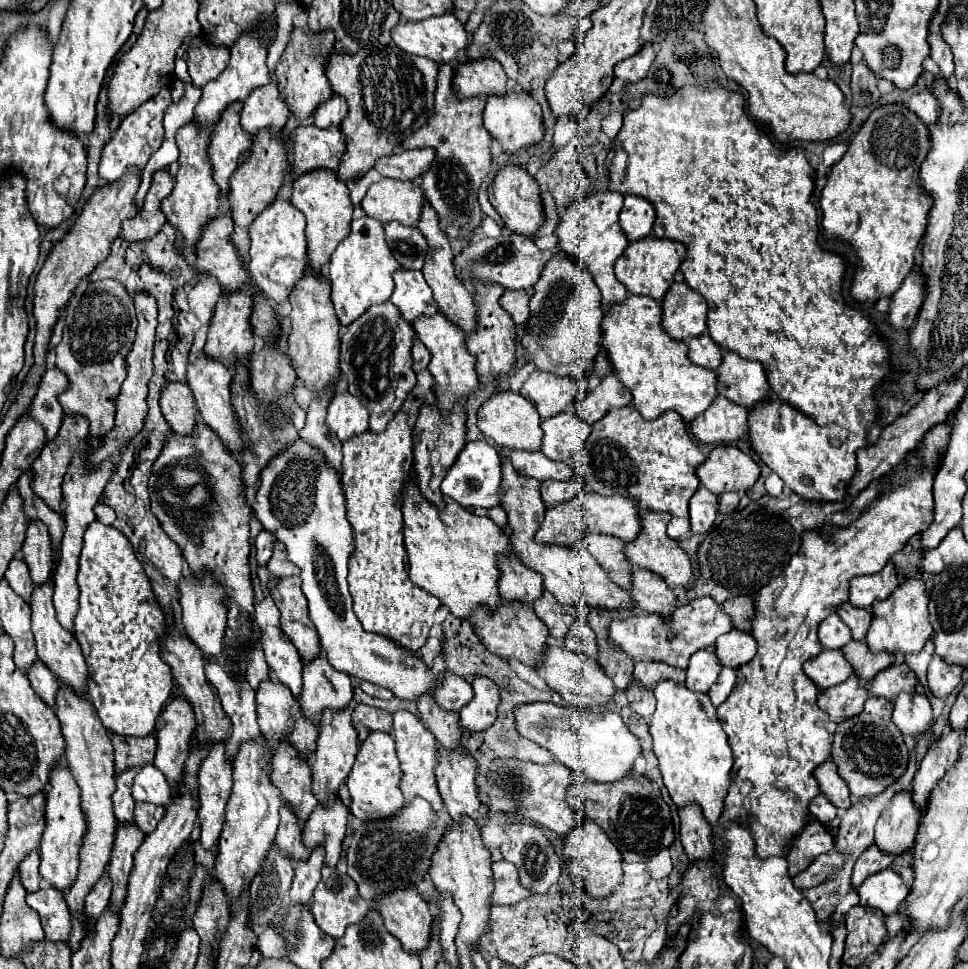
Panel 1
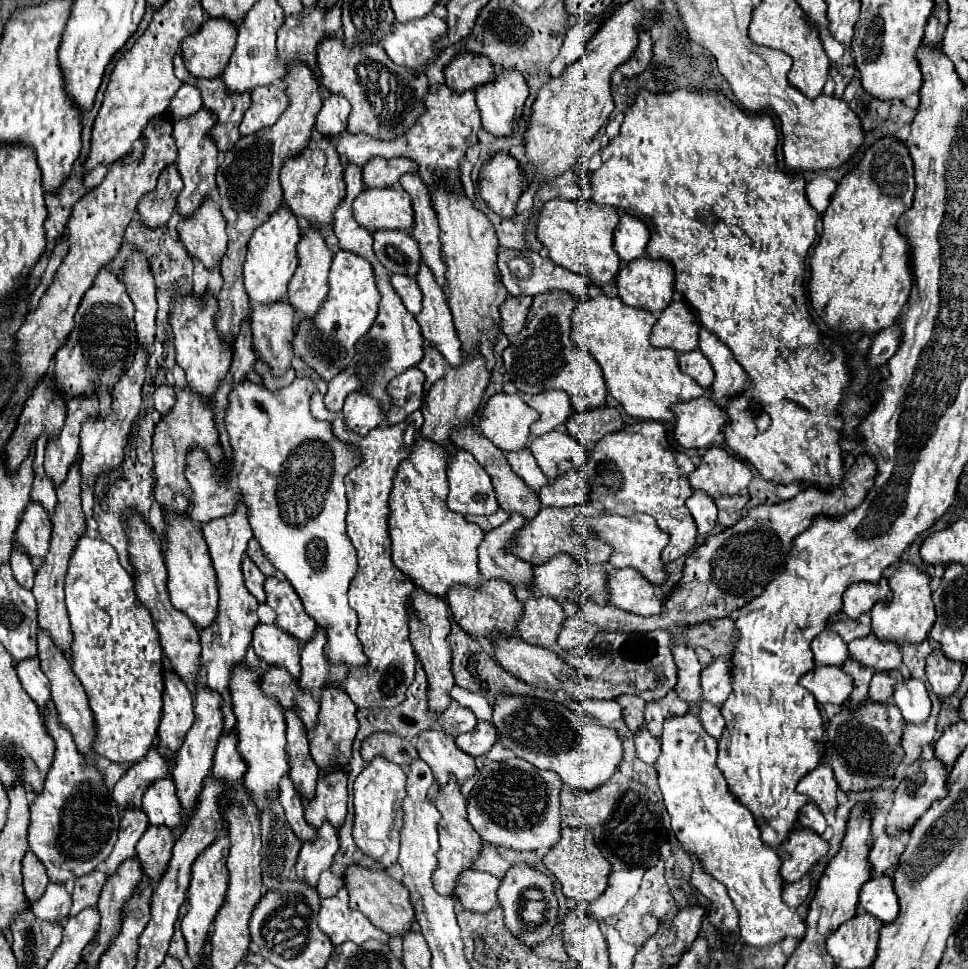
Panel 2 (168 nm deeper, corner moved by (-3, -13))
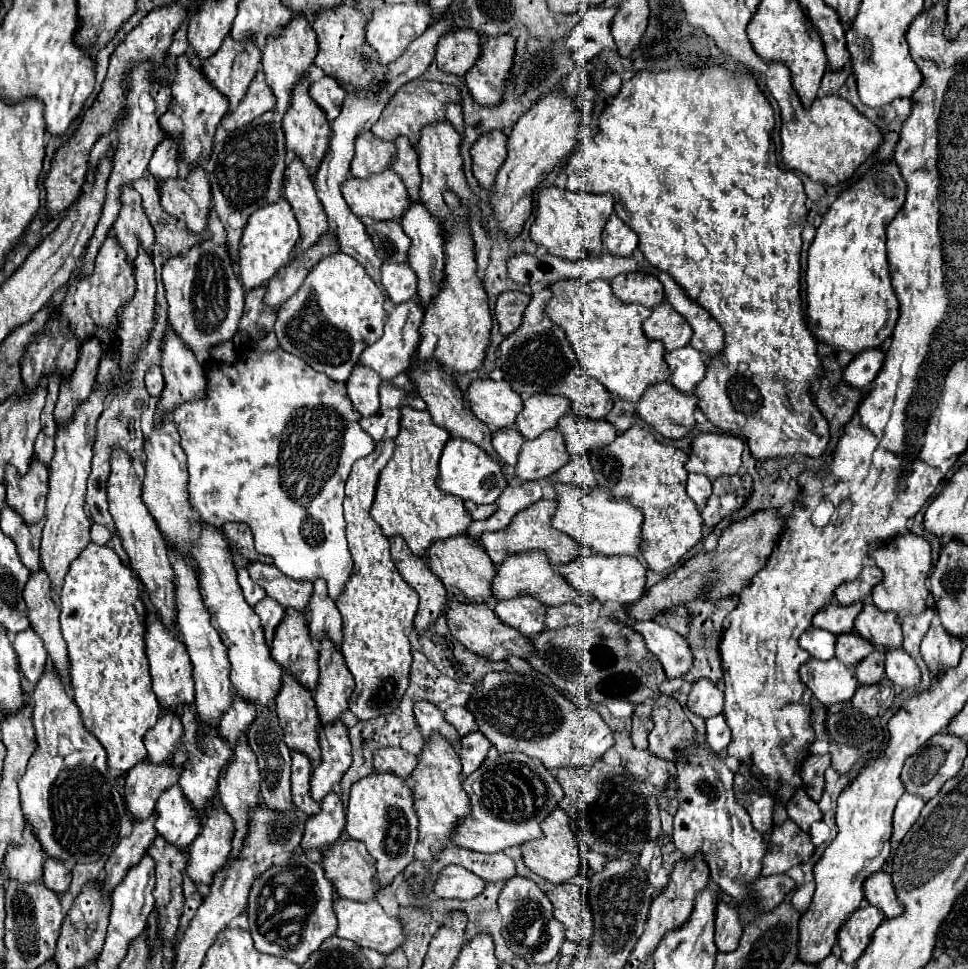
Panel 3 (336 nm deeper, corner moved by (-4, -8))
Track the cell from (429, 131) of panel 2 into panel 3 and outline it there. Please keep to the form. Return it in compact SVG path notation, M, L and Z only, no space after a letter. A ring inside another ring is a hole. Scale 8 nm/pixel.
M415 78L415 80L407 82L405 86L401 86L395 92L395 96L385 106L381 118L371 128L371 132L373 132L375 138L387 140L387 142L395 142L395 138L407 136L411 146L417 148L419 146L419 138L421 138L421 130L425 126L447 120L447 104L451 104L451 102L463 106L461 90L457 86L441 84L441 82L429 82L429 80L423 80L423 78Z

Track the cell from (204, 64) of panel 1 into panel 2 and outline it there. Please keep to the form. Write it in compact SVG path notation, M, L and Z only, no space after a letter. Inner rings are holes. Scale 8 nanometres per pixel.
M208 19L194 35L182 41L182 57L192 77L222 75L234 51L236 27L228 19Z

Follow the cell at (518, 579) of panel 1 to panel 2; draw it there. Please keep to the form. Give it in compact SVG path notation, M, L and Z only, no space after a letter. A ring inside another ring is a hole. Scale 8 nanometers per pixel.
M510 513L510 519L502 523L502 527L484 533L482 543L478 545L478 569L484 579L500 579L516 589L528 589L532 581L532 565L502 551L512 543L514 533L524 523L526 519L522 515Z

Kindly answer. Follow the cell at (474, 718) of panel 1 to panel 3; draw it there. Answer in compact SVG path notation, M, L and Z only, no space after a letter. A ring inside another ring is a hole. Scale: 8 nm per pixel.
M479 730L469 732L461 738L461 764L463 764L463 776L469 776L473 770L481 766L481 762L487 758L487 750L491 742L479 734Z

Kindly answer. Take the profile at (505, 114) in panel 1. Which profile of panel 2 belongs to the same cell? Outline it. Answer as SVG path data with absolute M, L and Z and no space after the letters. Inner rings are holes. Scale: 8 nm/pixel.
M498 71L494 81L474 89L482 127L498 137L510 135L522 115L528 85L520 71Z

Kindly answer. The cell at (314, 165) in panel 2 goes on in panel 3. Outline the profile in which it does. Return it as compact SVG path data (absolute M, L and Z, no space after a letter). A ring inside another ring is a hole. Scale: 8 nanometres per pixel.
M303 82L303 86L295 88L293 104L283 118L283 130L285 130L287 150L293 152L293 156L305 164L305 168L317 170L329 150L329 138L333 132L329 128L329 122L327 122L323 110L319 110L319 106L315 106L315 102L311 102L311 96L307 94L307 86L309 86L309 82Z

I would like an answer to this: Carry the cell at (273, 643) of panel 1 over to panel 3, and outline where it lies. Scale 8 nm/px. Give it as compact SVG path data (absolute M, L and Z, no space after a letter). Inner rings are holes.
M265 598L263 602L259 602L253 610L255 610L255 614L261 618L261 626L263 626L263 630L265 630L265 640L267 640L267 644L271 644L277 626L279 626L279 624L283 622L283 618L285 618L285 610L283 610L277 602L271 602L271 598Z

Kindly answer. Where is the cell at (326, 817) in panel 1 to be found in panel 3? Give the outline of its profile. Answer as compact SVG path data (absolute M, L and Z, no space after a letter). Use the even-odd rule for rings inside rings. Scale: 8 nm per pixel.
M343 722L337 726L325 726L319 732L321 764L311 776L311 798L321 802L341 782L345 770L351 766L351 744Z

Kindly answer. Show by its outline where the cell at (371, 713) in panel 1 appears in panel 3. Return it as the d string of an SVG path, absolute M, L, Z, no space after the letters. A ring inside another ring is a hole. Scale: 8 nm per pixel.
M379 748L373 754L373 766L377 772L395 772L401 778L409 778L417 766L417 756L405 752L403 748Z

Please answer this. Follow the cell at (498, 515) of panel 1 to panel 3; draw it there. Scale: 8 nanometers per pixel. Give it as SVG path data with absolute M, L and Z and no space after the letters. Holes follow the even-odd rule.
M465 502L465 508L469 510L469 514L475 518L475 520L487 520L491 514L495 514L497 506L495 504L473 504L473 502Z

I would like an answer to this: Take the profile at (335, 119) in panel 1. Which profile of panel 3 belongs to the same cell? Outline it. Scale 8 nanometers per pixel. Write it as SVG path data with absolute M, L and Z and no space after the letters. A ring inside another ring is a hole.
M323 76L319 82L313 82L309 94L317 102L317 106L325 112L329 122L333 122L339 116L339 110L345 100L345 90L341 88L339 82L335 82L335 78Z

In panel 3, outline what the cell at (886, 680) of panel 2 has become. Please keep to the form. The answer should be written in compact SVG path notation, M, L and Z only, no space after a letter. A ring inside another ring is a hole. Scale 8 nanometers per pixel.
M875 650L875 654L871 654L871 658L867 658L867 662L861 662L855 670L855 676L859 680L859 684L879 684L885 676L885 652Z

